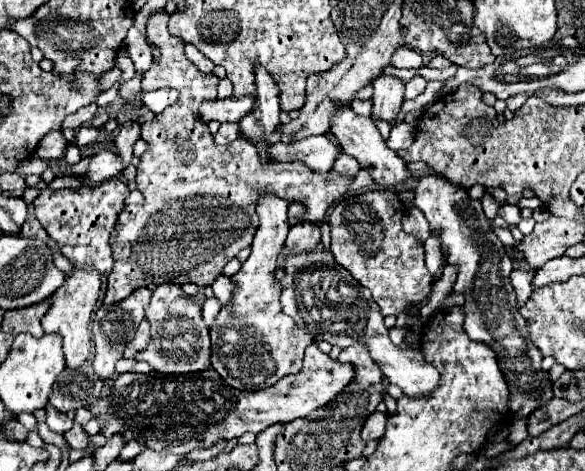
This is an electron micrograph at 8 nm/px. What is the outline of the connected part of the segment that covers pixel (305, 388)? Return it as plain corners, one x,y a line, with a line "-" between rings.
315,344
305,350
301,372
281,378
277,384
259,392
241,392
227,386
213,368
195,374
119,374
115,378
109,396
93,402
91,412
101,424
101,432
109,438
121,432
125,440
137,438
149,442
151,448
165,448
173,442
189,442
193,438
203,440
203,448
209,448
221,438
231,440
245,432
259,434
263,428
277,422
291,422
303,418
317,408
333,402
355,378
353,364
341,364
339,360
323,354

